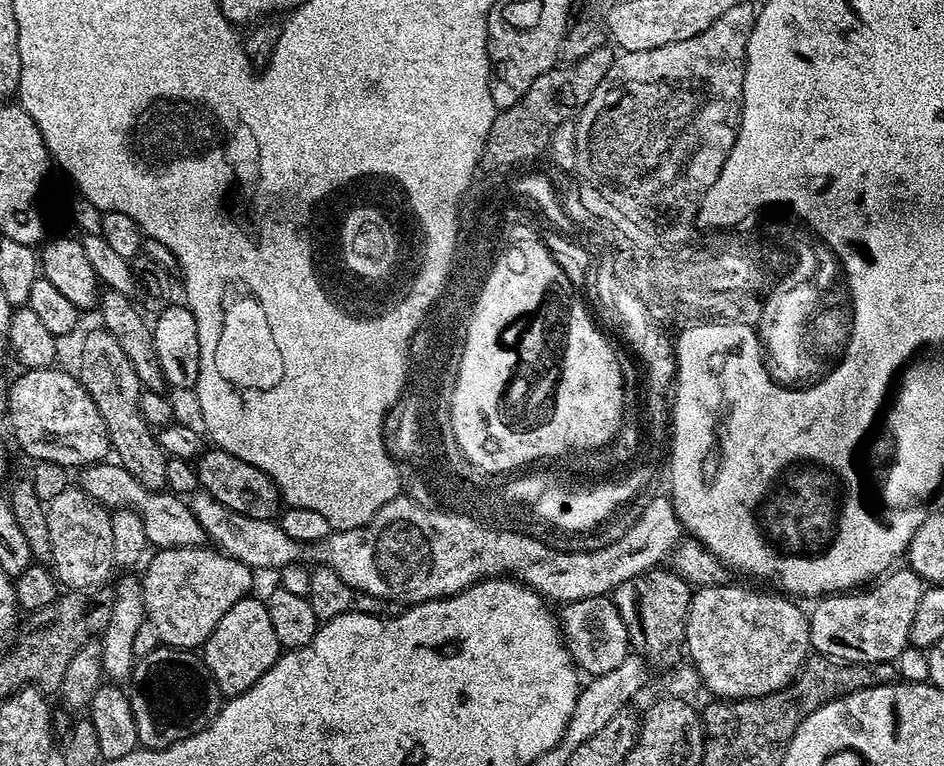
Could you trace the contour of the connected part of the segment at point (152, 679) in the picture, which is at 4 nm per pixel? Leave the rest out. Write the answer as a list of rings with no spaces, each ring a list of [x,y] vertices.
[[[161,646],[155,648],[150,654],[139,657],[133,667],[126,693],[132,704],[137,738],[139,743],[148,750],[169,748],[198,734],[212,723],[212,719],[220,713],[222,707],[220,687],[214,682],[210,670],[195,651],[186,648]]]

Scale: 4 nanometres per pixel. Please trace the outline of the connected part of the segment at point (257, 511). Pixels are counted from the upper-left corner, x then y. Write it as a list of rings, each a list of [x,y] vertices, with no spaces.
[[[212,446],[209,449],[209,452],[208,449],[201,451],[194,464],[199,487],[203,491],[210,493],[218,502],[222,502],[222,506],[250,518],[271,520],[281,511],[282,497],[279,488],[267,474],[258,470],[258,466],[221,448]]]

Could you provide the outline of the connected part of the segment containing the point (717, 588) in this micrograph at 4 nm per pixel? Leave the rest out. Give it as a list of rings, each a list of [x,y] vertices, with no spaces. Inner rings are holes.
[[[732,583],[711,584],[708,588],[693,591],[684,631],[686,656],[694,665],[701,685],[705,689],[708,687],[713,697],[721,700],[753,700],[788,687],[804,667],[813,651],[809,613],[803,612],[796,605],[799,603],[787,595],[771,596],[768,592],[755,592],[752,588],[739,588]]]

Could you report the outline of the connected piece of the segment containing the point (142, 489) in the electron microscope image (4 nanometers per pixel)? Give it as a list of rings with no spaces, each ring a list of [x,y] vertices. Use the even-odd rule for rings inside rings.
[[[101,462],[89,464],[79,473],[79,487],[92,500],[97,500],[109,510],[127,509],[130,507],[141,516],[145,528],[145,538],[153,549],[186,548],[200,546],[205,543],[204,527],[196,521],[191,507],[179,495],[168,490],[152,492],[134,474],[130,474],[118,462]],[[184,502],[184,504],[183,504]]]

